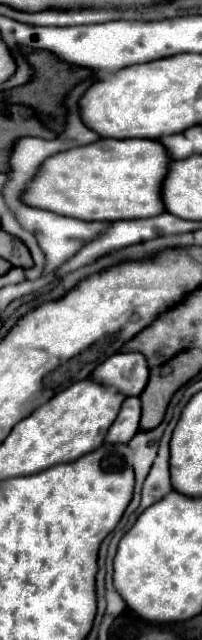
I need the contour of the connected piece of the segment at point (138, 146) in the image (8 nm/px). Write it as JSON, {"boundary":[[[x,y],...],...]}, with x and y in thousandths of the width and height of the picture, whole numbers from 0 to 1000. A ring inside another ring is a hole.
{"boundary":[[[505,216],[475,225],[297,238],[218,253],[198,275],[139,288],[119,316],[168,325],[218,325],[307,338],[396,344],[653,344],[752,341],[812,331],[792,306],[842,244],[782,219],[545,219]]]}

